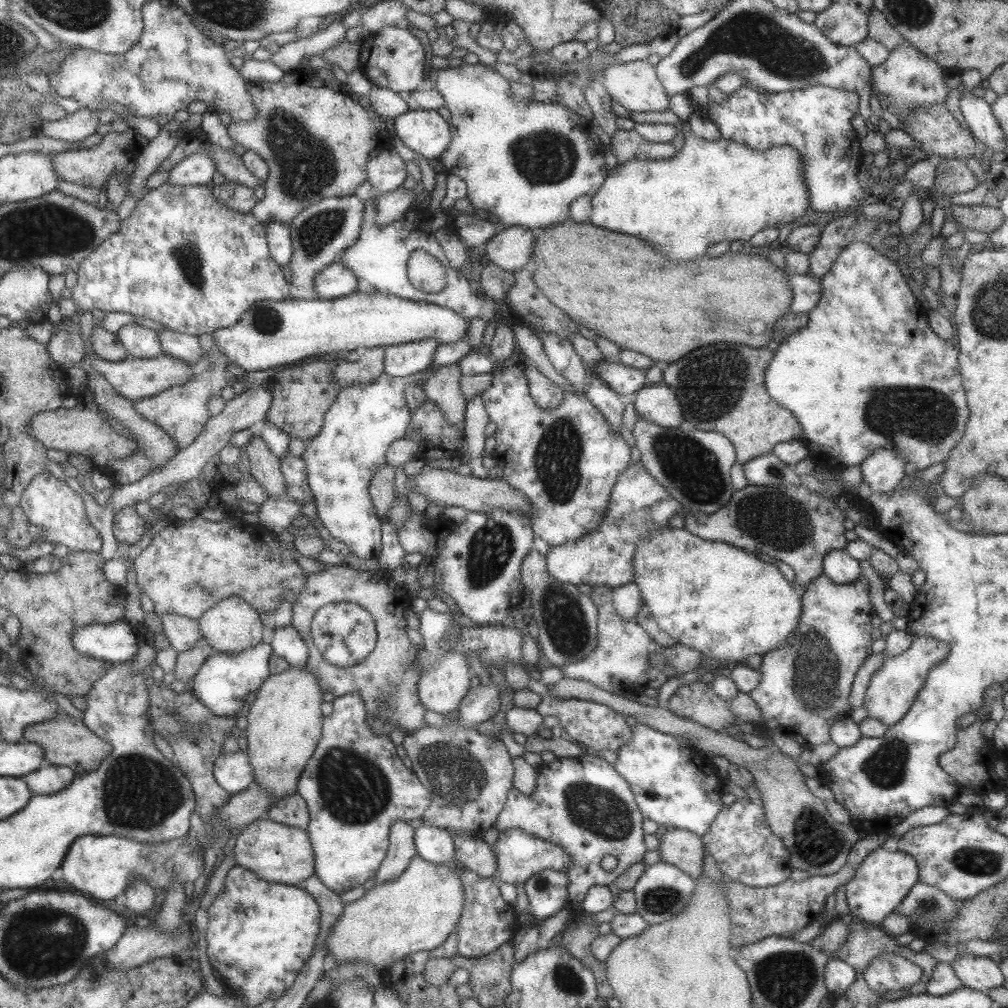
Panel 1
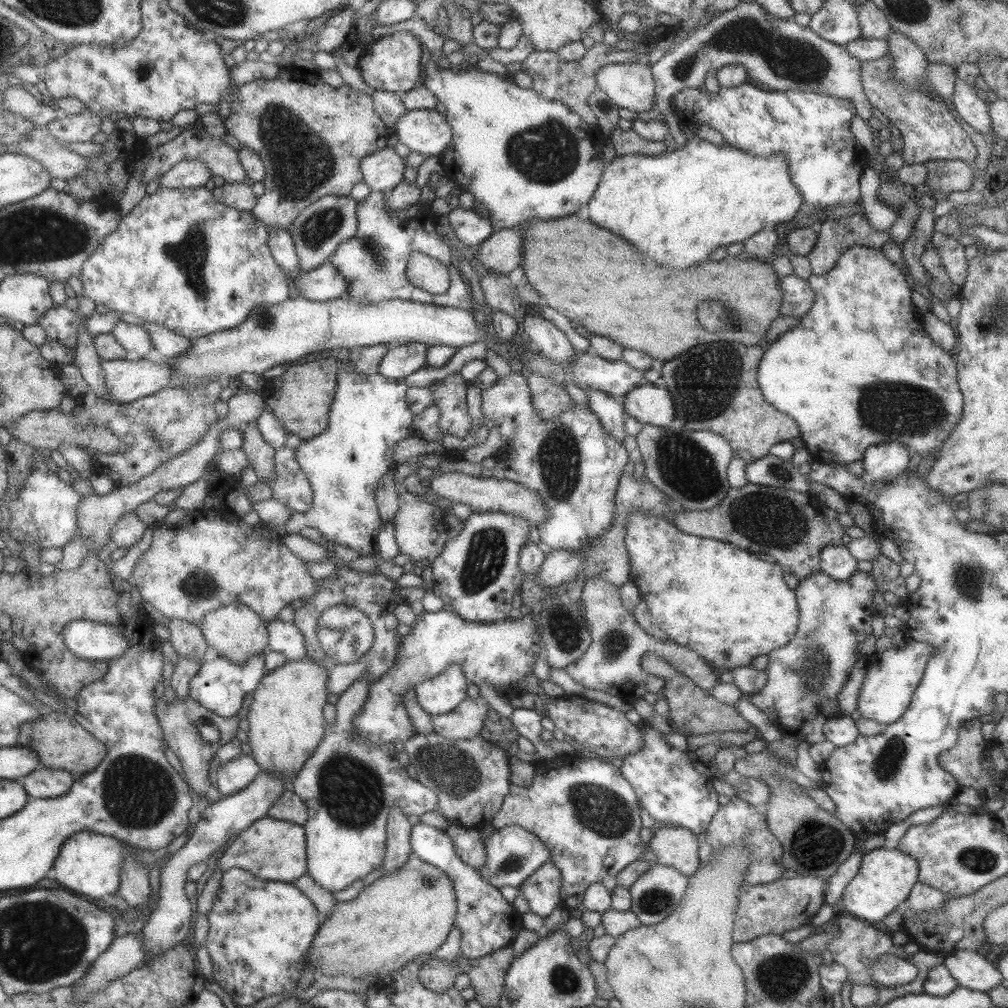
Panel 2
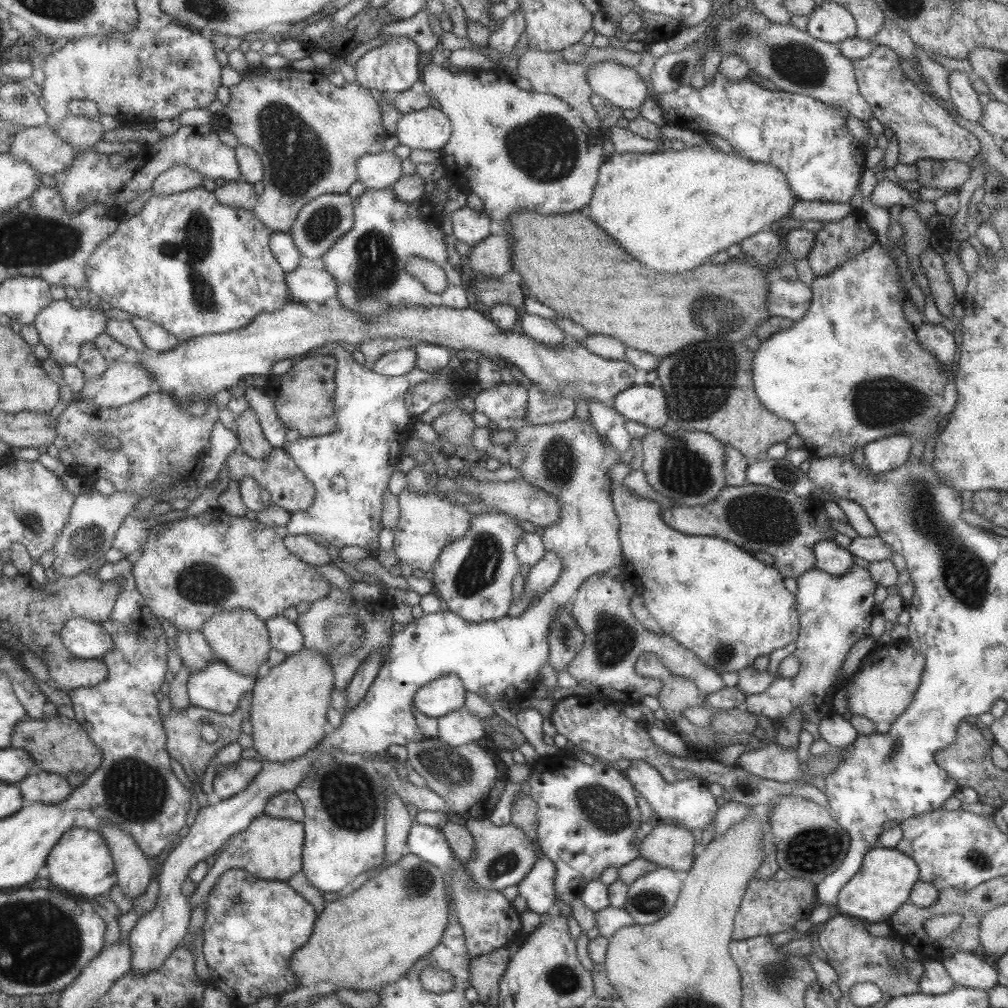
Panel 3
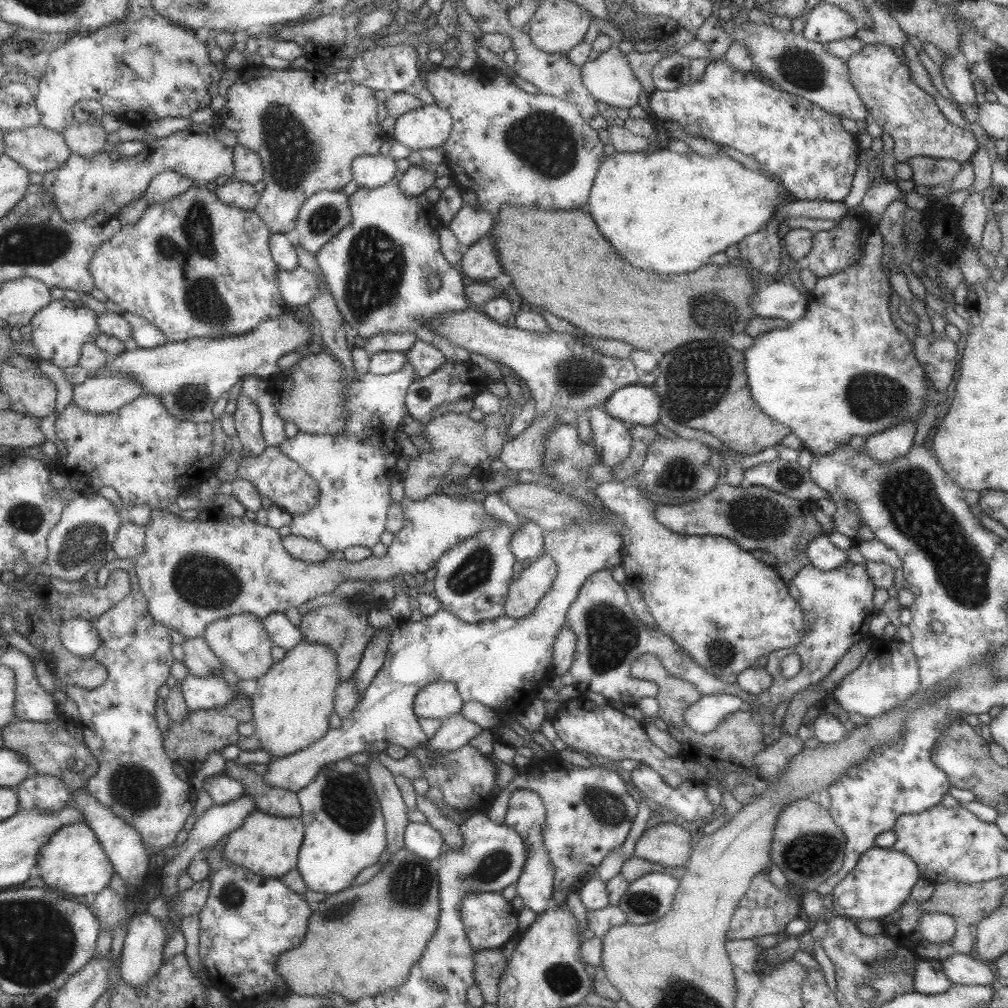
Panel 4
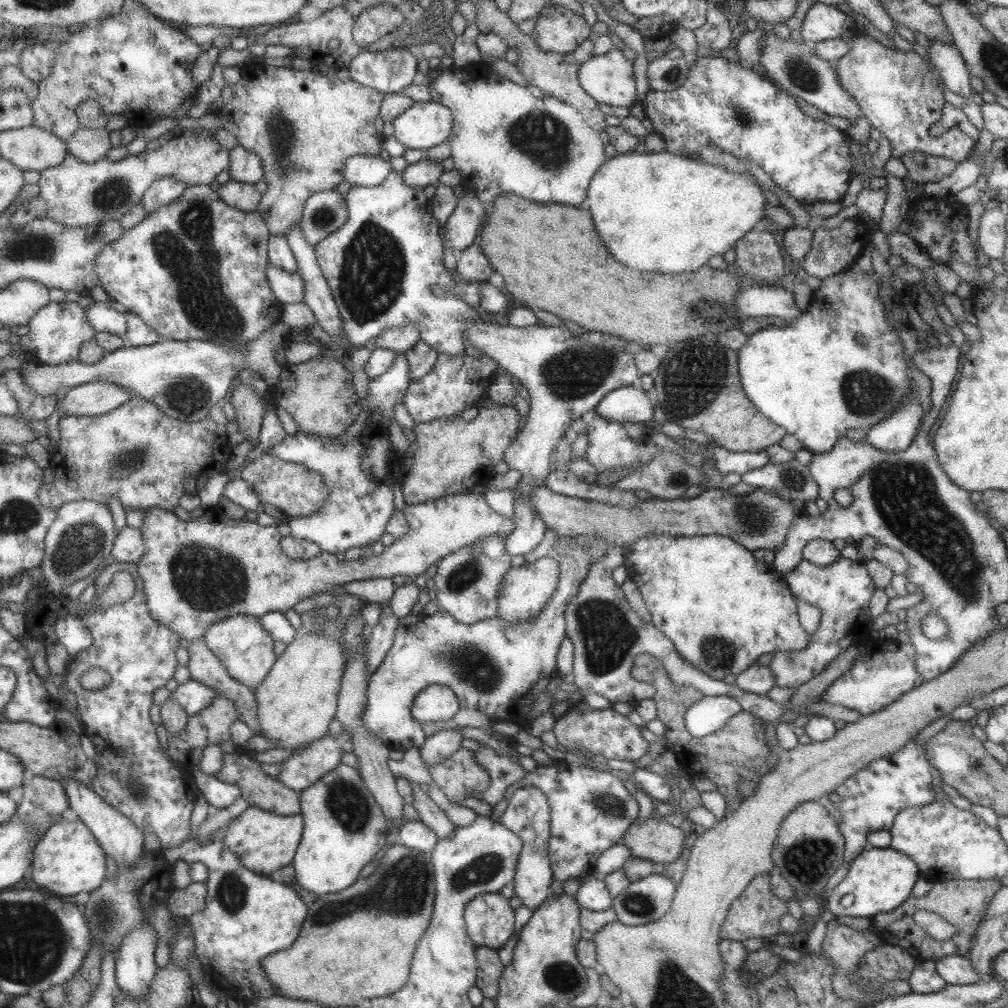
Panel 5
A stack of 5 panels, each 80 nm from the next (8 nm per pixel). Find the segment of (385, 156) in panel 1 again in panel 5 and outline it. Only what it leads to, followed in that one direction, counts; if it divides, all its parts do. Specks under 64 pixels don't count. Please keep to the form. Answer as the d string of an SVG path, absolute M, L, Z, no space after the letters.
M355 155L342 162L342 175L351 185L372 187L381 184L391 170L389 161L379 156Z

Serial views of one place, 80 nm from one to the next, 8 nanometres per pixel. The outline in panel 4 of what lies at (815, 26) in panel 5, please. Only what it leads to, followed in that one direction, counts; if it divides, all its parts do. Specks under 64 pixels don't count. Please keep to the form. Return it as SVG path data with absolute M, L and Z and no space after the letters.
M819 2L805 16L805 23L801 34L807 40L824 44L831 42L833 39L839 40L840 38L859 35L859 26L849 13L839 9L836 5Z

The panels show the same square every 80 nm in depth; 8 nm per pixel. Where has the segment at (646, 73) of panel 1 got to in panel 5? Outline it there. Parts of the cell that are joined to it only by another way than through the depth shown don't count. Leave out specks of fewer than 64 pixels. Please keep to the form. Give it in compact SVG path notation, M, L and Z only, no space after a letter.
M612 48L601 55L592 55L582 62L578 69L578 82L585 91L598 104L630 108L637 101L635 96L635 82L633 77L632 62L623 57L621 51Z

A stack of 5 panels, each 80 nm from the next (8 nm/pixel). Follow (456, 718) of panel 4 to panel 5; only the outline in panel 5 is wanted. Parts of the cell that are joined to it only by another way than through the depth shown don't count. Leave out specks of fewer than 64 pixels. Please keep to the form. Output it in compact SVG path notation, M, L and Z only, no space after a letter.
M451 728L426 737L424 743L418 747L421 762L427 768L445 760L460 748L461 739L461 735L457 731L451 731Z

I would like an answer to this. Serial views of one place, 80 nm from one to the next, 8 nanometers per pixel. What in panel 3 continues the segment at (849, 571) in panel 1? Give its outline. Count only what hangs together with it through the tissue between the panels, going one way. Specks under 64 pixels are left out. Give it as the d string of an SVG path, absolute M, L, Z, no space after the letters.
M834 541L817 542L813 546L815 568L830 575L843 574L851 565L852 555L849 550L839 547Z

